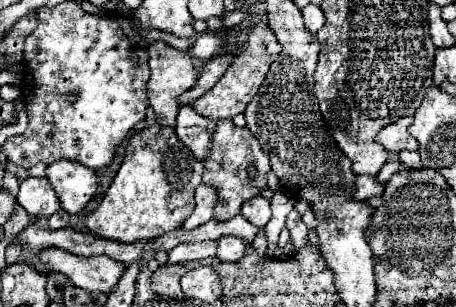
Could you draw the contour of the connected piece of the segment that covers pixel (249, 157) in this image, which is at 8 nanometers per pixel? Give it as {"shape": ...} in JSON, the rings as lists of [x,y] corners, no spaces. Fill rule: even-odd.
{"shape":[[[223,118],[217,120],[217,128],[211,136],[211,152],[205,156],[205,172],[203,172],[203,184],[213,186],[217,190],[217,202],[213,208],[213,218],[223,222],[233,216],[241,214],[241,206],[251,200],[253,196],[261,196],[261,192],[267,188],[267,174],[271,172],[271,164],[267,154],[259,148],[257,138],[251,134],[249,128],[239,128],[231,120]],[[255,166],[257,178],[255,182],[249,180],[247,170]]]}

